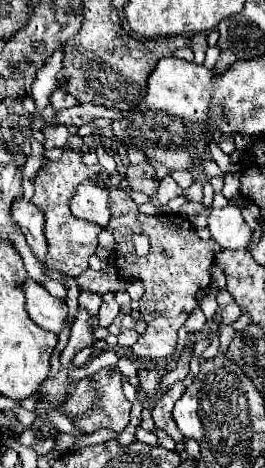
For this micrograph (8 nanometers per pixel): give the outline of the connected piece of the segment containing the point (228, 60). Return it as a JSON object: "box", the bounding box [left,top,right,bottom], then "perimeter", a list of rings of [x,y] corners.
{"box":[213,52,237,74],"perimeter":[[[221,52],[221,56],[219,56],[219,60],[217,60],[217,64],[215,64],[213,70],[217,70],[219,74],[223,74],[225,70],[229,70],[233,66],[233,62],[237,62],[237,58],[233,56],[233,52]]]}

